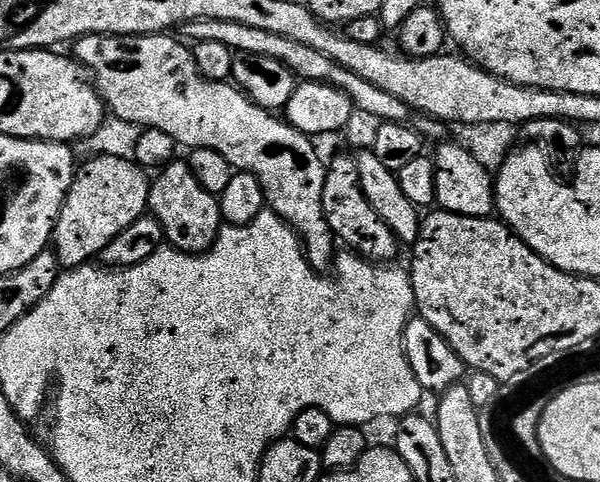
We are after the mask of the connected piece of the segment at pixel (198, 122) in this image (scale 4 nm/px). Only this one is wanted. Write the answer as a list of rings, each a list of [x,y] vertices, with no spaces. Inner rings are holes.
[[[93,33],[90,37],[79,37],[75,42],[76,60],[80,61],[85,66],[86,70],[91,74],[91,80],[97,87],[97,92],[101,95],[101,100],[105,102],[108,112],[114,118],[126,120],[128,123],[136,123],[144,126],[145,129],[158,129],[166,132],[178,146],[186,145],[186,150],[194,149],[210,149],[211,151],[219,151],[219,155],[223,155],[223,159],[227,159],[227,163],[233,165],[234,170],[243,173],[253,173],[255,179],[259,179],[259,187],[263,187],[265,192],[265,204],[272,212],[280,215],[286,223],[297,232],[302,245],[305,246],[305,257],[309,260],[309,266],[316,269],[318,273],[325,275],[330,272],[331,266],[334,264],[335,258],[338,256],[338,242],[333,236],[331,227],[327,223],[327,219],[323,215],[323,183],[325,182],[326,162],[321,162],[321,157],[317,154],[314,138],[308,137],[305,133],[300,133],[295,127],[291,127],[289,122],[282,119],[280,116],[274,115],[270,110],[259,107],[254,101],[249,99],[242,89],[229,81],[209,81],[201,74],[199,67],[193,58],[193,49],[190,48],[184,40],[176,41],[173,35],[146,35],[143,37],[114,37],[112,35],[102,35]]]

